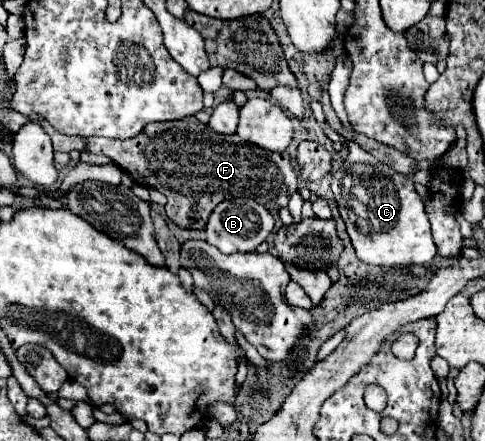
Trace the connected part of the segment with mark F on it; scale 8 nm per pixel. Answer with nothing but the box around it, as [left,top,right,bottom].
[86,116,297,230]

